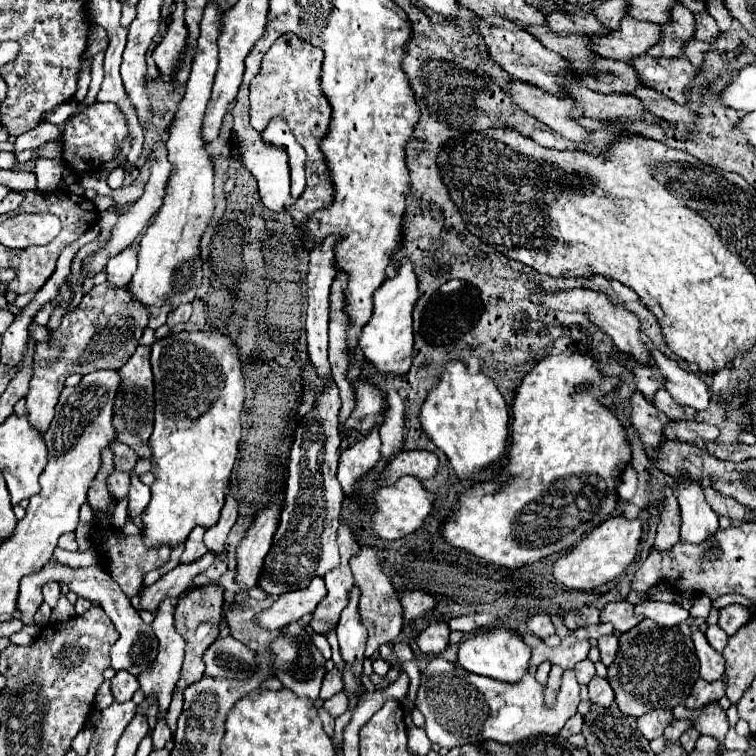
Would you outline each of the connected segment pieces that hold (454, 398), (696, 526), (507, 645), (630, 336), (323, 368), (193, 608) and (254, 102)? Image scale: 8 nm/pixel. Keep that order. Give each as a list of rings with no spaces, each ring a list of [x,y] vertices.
[[[450,360],[438,376],[438,384],[426,396],[420,422],[430,440],[446,454],[458,478],[474,478],[490,462],[500,462],[508,452],[508,408],[490,376],[470,374],[464,362]]]
[[[678,476],[674,482],[680,506],[680,538],[688,544],[700,544],[718,530],[718,516],[708,506],[702,486],[696,480]]]
[[[506,626],[490,628],[488,632],[478,632],[464,640],[458,648],[458,664],[474,674],[488,676],[500,682],[518,682],[528,672],[528,660],[530,660],[530,648],[524,644],[522,636]]]
[[[574,288],[574,290],[560,290],[560,292],[534,292],[532,294],[532,304],[540,306],[540,308],[548,308],[548,310],[562,310],[562,312],[582,312],[588,316],[588,320],[604,334],[608,334],[614,342],[614,346],[632,356],[634,360],[648,364],[650,360],[650,348],[648,348],[648,336],[644,332],[640,332],[640,324],[638,318],[626,310],[620,304],[614,304],[604,292],[594,292],[594,290],[586,290],[586,288]]]
[[[328,236],[324,244],[316,246],[310,252],[310,272],[308,272],[308,316],[306,316],[306,332],[308,332],[308,358],[310,364],[316,370],[316,376],[322,376],[326,380],[330,376],[330,362],[328,362],[328,296],[330,296],[330,284],[336,276],[334,270],[334,252],[332,244],[336,244],[336,236]]]
[[[210,584],[204,588],[196,588],[192,592],[188,592],[186,596],[180,598],[176,612],[174,612],[174,620],[176,620],[176,632],[180,632],[180,636],[184,636],[186,640],[186,656],[184,656],[184,664],[182,664],[182,672],[180,672],[180,680],[176,682],[174,694],[172,694],[172,702],[170,708],[166,712],[166,720],[168,720],[168,728],[174,736],[176,732],[176,720],[182,712],[182,692],[186,686],[198,682],[204,676],[204,662],[202,662],[202,654],[204,650],[218,638],[220,634],[220,622],[222,622],[222,612],[224,612],[224,596],[222,596],[222,588]]]
[[[294,34],[280,36],[272,48],[264,54],[260,72],[250,84],[250,124],[258,132],[264,132],[268,126],[268,120],[276,116],[284,116],[288,120],[288,126],[292,128],[292,134],[296,136],[298,144],[306,150],[306,190],[292,206],[290,214],[294,218],[294,224],[302,224],[308,214],[314,210],[320,210],[332,202],[332,182],[328,178],[328,168],[324,162],[324,156],[320,152],[320,140],[328,132],[330,124],[330,104],[326,96],[320,90],[320,66],[322,66],[324,52],[304,40],[300,40]]]

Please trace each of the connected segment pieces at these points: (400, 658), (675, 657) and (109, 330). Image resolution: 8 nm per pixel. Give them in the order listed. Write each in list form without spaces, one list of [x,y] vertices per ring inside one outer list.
[[[396,644],[394,646],[394,654],[396,654],[396,662],[402,664],[406,660],[414,660],[414,652],[410,650],[408,644]]]
[[[642,620],[636,628],[618,636],[618,652],[608,666],[608,682],[614,690],[620,712],[642,716],[656,708],[674,708],[684,704],[692,684],[698,680],[700,664],[696,660],[692,638],[684,636],[678,626],[664,628],[652,620]]]
[[[108,282],[94,286],[70,314],[62,316],[58,330],[50,332],[48,342],[36,344],[34,354],[34,376],[26,396],[28,420],[38,432],[46,432],[58,402],[64,380],[70,374],[90,374],[96,370],[118,370],[122,368],[138,346],[138,340],[148,324],[148,310],[140,302],[130,302],[126,286],[114,288]]]

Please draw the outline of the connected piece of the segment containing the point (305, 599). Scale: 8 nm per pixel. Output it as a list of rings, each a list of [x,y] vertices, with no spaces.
[[[314,578],[308,588],[288,592],[280,596],[268,610],[256,614],[256,624],[266,630],[278,630],[290,622],[300,620],[306,614],[310,616],[324,596],[326,596],[324,580]]]

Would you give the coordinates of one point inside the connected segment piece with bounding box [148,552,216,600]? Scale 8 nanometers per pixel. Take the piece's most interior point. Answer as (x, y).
(176, 581)

